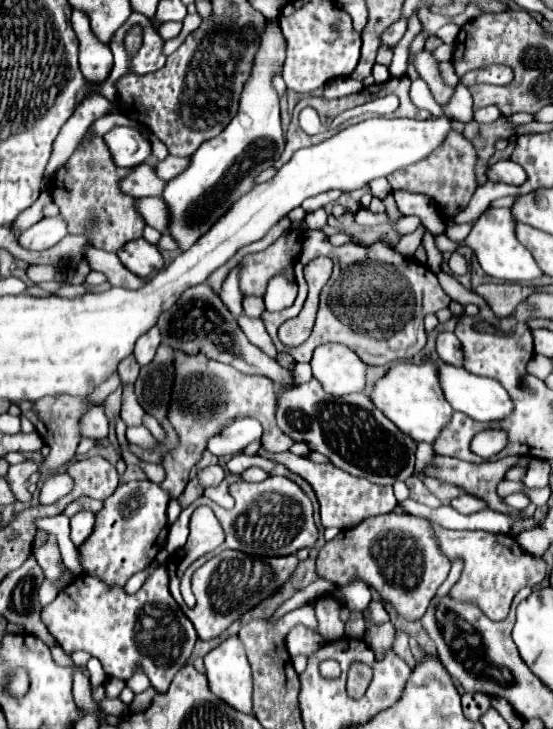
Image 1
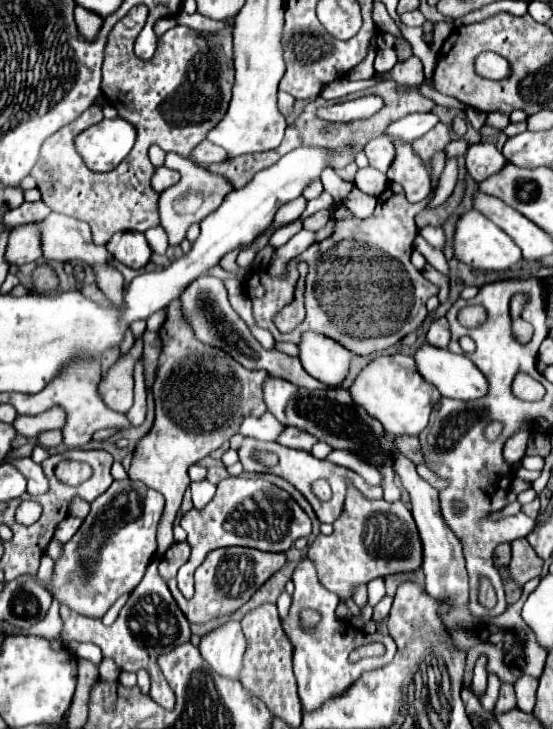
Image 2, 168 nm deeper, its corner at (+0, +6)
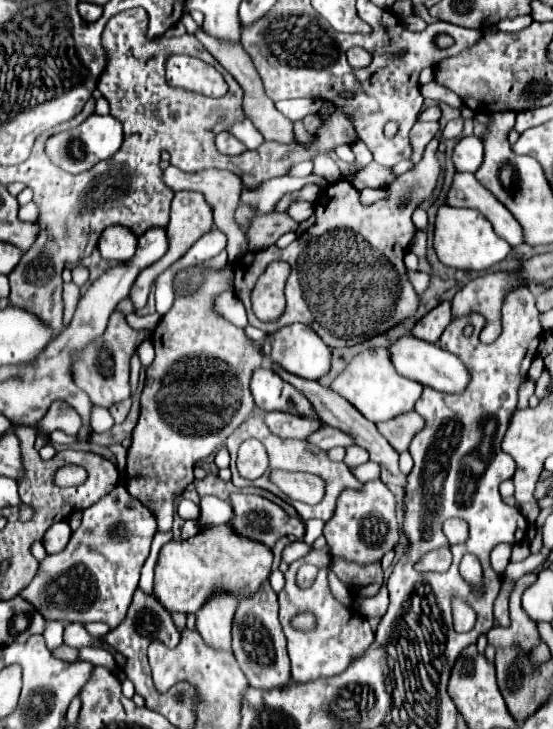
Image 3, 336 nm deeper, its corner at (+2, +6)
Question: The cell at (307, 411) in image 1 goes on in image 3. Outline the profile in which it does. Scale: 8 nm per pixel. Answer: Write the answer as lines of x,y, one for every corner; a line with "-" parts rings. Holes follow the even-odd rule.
262,366
260,370
254,370
250,390
260,410
278,410
298,414
302,418
318,418
314,406
310,406
310,400
270,368

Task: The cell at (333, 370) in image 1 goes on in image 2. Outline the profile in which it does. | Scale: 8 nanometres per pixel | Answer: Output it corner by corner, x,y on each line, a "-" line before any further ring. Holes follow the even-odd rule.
304,332
298,344
298,358
310,376
330,386
340,386
348,374
352,352
324,334

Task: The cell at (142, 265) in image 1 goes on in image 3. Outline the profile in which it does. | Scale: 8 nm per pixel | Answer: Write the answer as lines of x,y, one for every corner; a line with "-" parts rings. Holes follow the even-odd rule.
110,226
102,232
98,240
98,250
102,258
106,260
118,260
126,262
136,254
138,236
132,230
126,230
126,226

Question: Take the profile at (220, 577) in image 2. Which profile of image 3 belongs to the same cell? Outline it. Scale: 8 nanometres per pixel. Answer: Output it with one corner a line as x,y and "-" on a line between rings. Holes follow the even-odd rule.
228,524
208,528
202,534
196,534
194,538
188,538
184,542
172,540
170,544
164,544
160,550
160,558
156,564
156,576
154,576
154,596
166,606
170,612
184,612
184,614
196,614
198,608
206,604
206,598
212,598
218,592
234,592
238,598
246,598
262,586
262,582
268,580
272,572
272,550
264,544
252,542
248,538
238,536
234,530
230,530

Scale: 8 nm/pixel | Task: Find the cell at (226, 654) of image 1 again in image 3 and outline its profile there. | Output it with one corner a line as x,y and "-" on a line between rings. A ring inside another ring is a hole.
214,594
196,612
196,630
214,650
232,650
232,620
238,600
234,594

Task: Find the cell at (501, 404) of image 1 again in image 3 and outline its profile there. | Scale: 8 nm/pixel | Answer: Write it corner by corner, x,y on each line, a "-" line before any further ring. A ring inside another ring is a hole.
404,336
398,342
394,342
390,346
390,356
392,356
394,368
398,374
402,374
410,380
416,380
424,386
430,386
438,392
462,394
466,390
466,386
470,384
470,370
466,370
466,364
462,364
456,354
446,352
436,344
428,344
414,336

